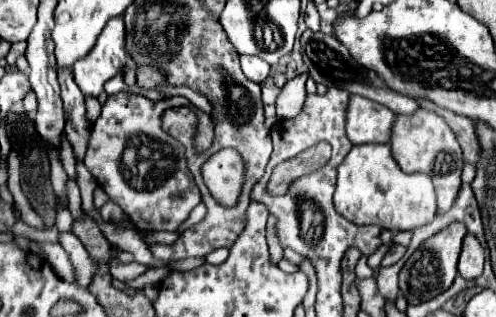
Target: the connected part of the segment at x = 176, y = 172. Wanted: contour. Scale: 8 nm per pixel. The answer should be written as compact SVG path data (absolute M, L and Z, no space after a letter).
M111 95L103 105L99 119L91 127L85 167L91 171L109 199L127 213L141 233L177 231L193 207L201 201L193 175L187 169L185 147L161 129L161 115L167 109L186 105L198 117L193 145L196 151L206 151L213 141L211 115L199 111L185 97L171 97L155 103L143 95Z

